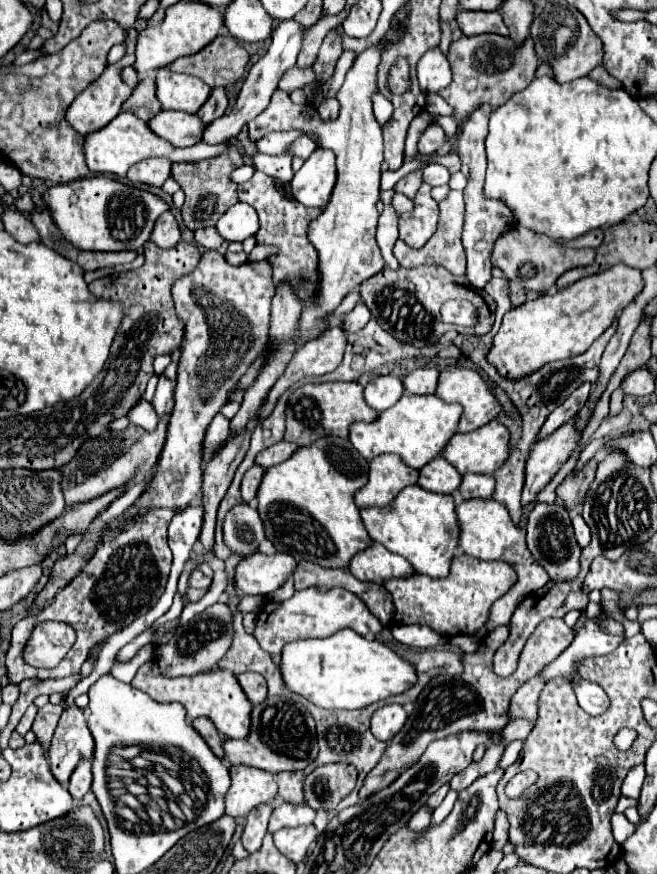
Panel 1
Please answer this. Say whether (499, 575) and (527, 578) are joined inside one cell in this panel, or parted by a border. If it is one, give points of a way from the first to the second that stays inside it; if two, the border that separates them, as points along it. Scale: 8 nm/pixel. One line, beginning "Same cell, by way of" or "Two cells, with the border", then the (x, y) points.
Two cells, with the border (460, 552), (483, 561), (501, 560), (509, 564), (516, 571), (517, 585), (493, 605), (491, 617), (485, 626)

